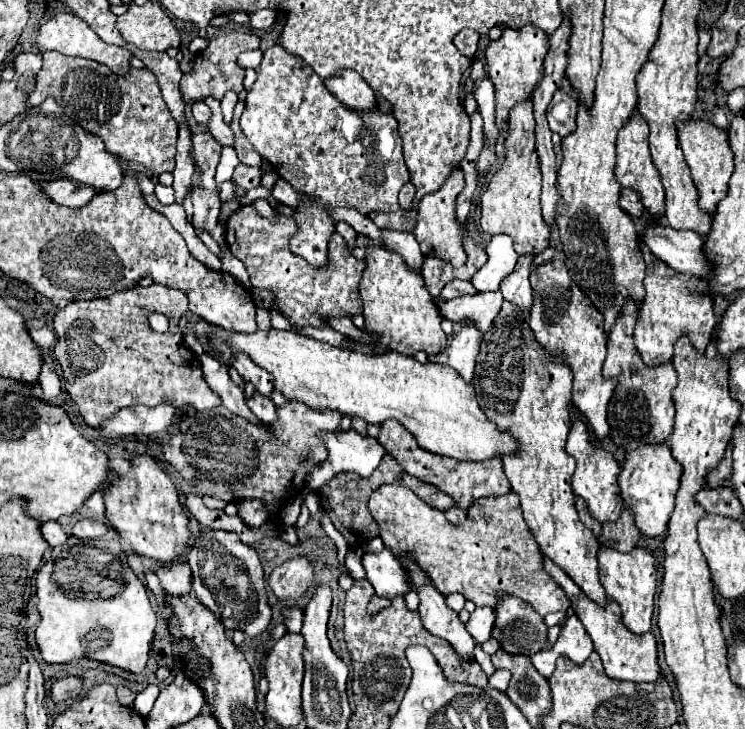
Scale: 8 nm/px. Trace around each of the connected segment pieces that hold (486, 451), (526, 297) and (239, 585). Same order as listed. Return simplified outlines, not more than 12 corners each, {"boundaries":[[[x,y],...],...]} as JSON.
{"boundaries":[[[213,328],[291,402],[455,460],[519,450],[441,364]],[[517,260],[501,282],[503,298],[521,312],[531,308],[531,260]],[[235,532],[189,546],[193,592],[229,630],[271,622],[257,552]]]}

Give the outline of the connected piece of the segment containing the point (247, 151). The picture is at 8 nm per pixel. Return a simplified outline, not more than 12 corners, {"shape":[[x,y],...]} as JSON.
{"shape":[[237,102],[229,126],[241,164],[261,166],[261,156],[245,140],[239,118],[245,102]]}

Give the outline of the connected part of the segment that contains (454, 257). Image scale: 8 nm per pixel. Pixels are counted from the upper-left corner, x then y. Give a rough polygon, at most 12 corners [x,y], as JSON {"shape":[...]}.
{"shape":[[459,166],[417,202],[415,238],[425,256],[465,262],[455,198]]}

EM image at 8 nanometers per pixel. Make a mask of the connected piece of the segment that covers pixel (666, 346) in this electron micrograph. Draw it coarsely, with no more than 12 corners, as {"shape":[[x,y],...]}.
{"shape":[[643,244],[635,346],[671,360],[685,334],[705,352],[715,328],[707,282],[673,272]]}

